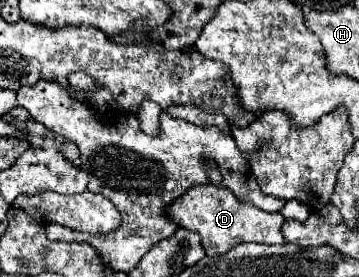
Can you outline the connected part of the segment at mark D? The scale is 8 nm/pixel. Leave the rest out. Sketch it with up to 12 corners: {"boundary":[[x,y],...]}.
{"boundary":[[188,188],[168,216],[206,256],[242,242],[284,244],[280,212],[228,188]]}

